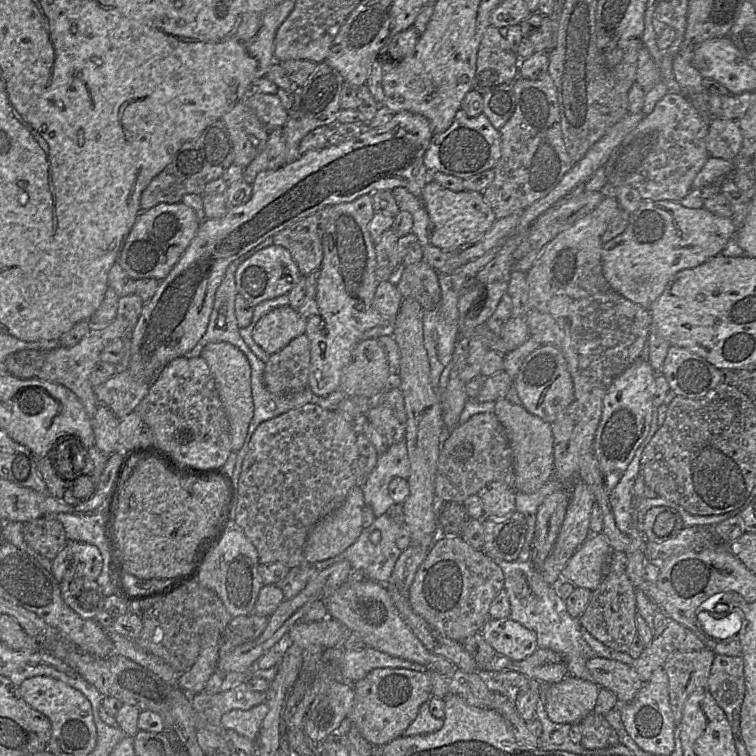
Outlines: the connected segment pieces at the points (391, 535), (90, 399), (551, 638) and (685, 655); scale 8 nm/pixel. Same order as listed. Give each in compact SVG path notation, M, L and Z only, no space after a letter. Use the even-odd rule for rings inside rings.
M384 514L376 518L368 528L363 529L354 544L349 546L344 552L333 558L315 563L315 569L321 571L337 562L346 560L351 564L352 569L361 569L366 579L386 585L389 583L394 565L402 553L396 545L396 537L402 526L401 522L396 521L390 514ZM375 530L381 532L381 540L378 544L373 544L370 539L371 534Z
M119 316L105 327L92 327L89 333L74 346L70 348L58 347L50 350L47 353L43 366L37 371L35 378L61 384L71 390L83 403L88 416L92 418L99 403L90 383L90 375L96 364L100 361L100 354L105 346L114 339L130 337L133 329L134 325L131 322L125 317Z
M553 477L533 493L515 492L516 510L523 514L527 523L525 543L517 560L512 562L500 561L496 563L504 574L503 589L507 592L510 602L509 619L520 623L527 629L535 631L537 634L538 648L550 649L562 654L567 663L570 676L594 682L592 675L586 668L586 662L590 658L597 656L583 640L578 618L570 616L566 609L565 600L560 598L553 587L543 580L539 569L530 561L538 508L546 496L560 489L564 489L563 484Z
M707 647L689 652L677 649L665 661L663 668L668 676L669 702L675 724L680 725L689 695L697 690L708 690L708 678L715 655Z

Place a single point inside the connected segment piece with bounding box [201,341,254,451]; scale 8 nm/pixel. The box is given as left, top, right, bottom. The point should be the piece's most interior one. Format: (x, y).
(230, 368)

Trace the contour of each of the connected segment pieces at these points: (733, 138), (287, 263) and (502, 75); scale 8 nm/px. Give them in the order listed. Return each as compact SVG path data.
M711 118L709 121L706 137L709 156L733 160L741 149L742 140L737 120Z
M275 244L253 254L239 265L235 273L238 293L253 307L263 301L288 294L301 278L302 274L290 252L285 247Z
M489 25L479 44L472 89L483 95L494 86L513 82L519 77L520 60L500 30Z

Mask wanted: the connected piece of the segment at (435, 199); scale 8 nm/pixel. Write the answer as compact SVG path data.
M429 180L422 190L421 199L429 214L429 242L444 251L457 251L463 244L486 233L497 220L482 192L452 191Z

